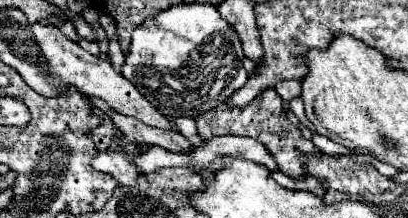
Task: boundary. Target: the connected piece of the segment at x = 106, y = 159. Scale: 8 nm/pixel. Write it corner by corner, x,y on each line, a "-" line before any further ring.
106,149
106,151
96,151
96,155
92,157
92,167
96,171
104,171
110,173
120,185
126,187
134,187
136,185
136,177
140,175
138,167
132,165
132,161
128,161
120,151
116,149

